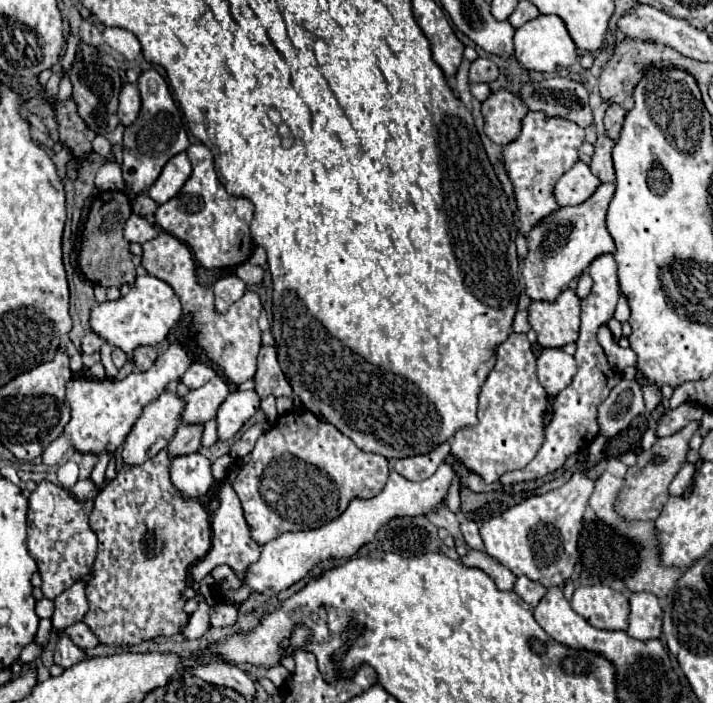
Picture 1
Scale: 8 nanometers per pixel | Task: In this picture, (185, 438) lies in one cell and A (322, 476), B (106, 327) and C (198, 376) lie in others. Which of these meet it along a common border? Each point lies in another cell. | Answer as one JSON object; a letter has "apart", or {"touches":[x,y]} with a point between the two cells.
{"A":"apart","B":"apart","C":"apart"}

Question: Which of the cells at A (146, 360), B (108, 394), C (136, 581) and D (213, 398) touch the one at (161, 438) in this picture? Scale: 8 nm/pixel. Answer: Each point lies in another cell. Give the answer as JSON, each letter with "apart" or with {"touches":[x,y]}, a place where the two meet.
{"A":"apart","B":{"touches":[141,415]},"C":{"touches":[145,460]},"D":{"touches":[181,409]}}

